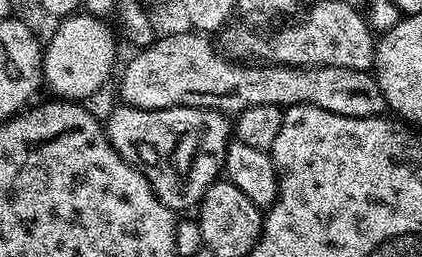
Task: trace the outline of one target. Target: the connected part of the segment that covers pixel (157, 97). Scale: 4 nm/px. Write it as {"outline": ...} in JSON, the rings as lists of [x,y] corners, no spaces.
{"outline":[[[191,32],[192,34],[168,34],[165,38],[157,37],[150,45],[137,49],[136,55],[129,60],[124,66],[124,75],[120,78],[120,94],[125,103],[130,106],[137,106],[143,110],[161,110],[162,108],[174,108],[175,106],[193,106],[194,108],[206,108],[207,110],[218,110],[221,112],[241,112],[256,106],[274,105],[279,108],[287,108],[289,106],[309,105],[314,107],[324,108],[328,112],[334,112],[335,115],[340,116],[354,116],[355,118],[371,118],[381,115],[387,109],[387,102],[384,98],[380,86],[377,84],[375,77],[365,70],[340,68],[338,66],[288,66],[284,64],[273,63],[246,63],[243,61],[235,61],[230,57],[225,56],[214,45],[211,37],[205,36],[200,32]]]}

